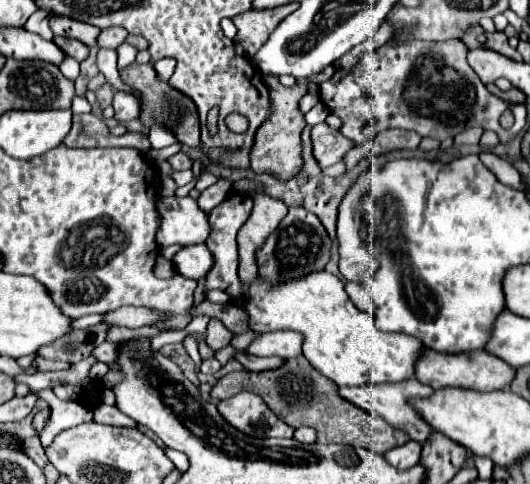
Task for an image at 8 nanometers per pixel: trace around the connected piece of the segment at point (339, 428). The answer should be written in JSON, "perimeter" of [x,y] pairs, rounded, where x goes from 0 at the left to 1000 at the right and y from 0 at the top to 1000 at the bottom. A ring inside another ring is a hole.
{"perimeter":[[[572,733],[538,742],[538,750],[530,758],[508,762],[508,767],[477,771],[477,767],[458,762],[458,767],[432,771],[413,783],[413,791],[398,808],[398,820],[417,829],[417,824],[432,824],[462,804],[485,812],[508,837],[508,845],[542,878],[594,882],[598,915],[651,915],[651,919],[666,919],[666,924],[689,924],[689,928],[719,940],[730,928],[772,911],[772,899],[764,890],[738,882],[719,862],[711,870],[692,849],[670,841],[666,833],[655,833],[655,824],[647,824],[640,816],[640,800],[632,791],[625,791],[625,783],[617,783],[602,767],[594,767],[587,758],[587,750],[579,750],[579,742],[572,742]]]}

